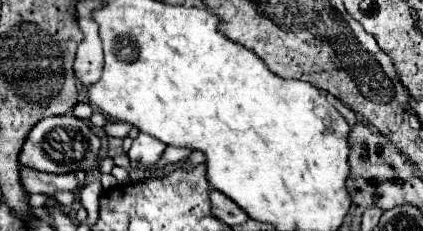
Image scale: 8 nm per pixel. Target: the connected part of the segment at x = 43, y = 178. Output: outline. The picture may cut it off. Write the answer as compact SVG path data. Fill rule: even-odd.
M23 168L21 172L23 188L29 194L45 194L45 196L55 196L57 192L63 190L77 190L77 178L75 174L71 176L51 176L47 172L35 172L31 168Z

